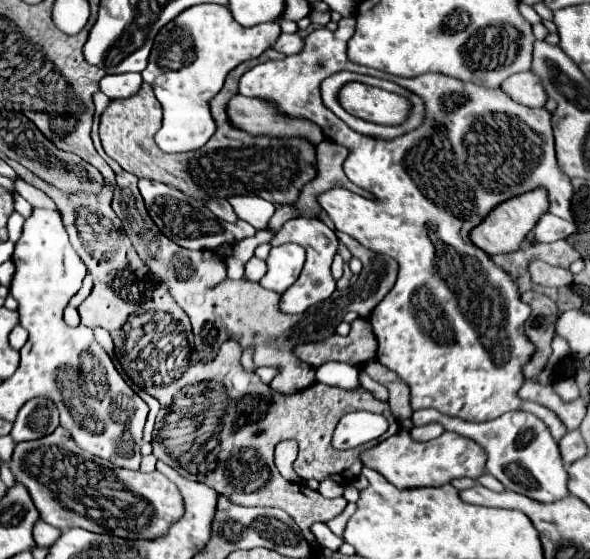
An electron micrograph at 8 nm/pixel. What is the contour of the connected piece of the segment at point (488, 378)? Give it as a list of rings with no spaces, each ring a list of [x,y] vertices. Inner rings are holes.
[[[355,17],[341,19],[335,31],[329,31],[325,27],[309,33],[305,37],[301,53],[289,55],[283,61],[259,63],[249,69],[239,81],[239,91],[247,97],[271,99],[279,107],[279,111],[291,117],[311,119],[323,129],[323,135],[349,149],[349,157],[343,163],[345,175],[351,183],[369,191],[375,199],[355,195],[347,189],[331,189],[327,193],[321,193],[317,201],[327,211],[337,231],[355,237],[367,249],[389,255],[399,263],[399,277],[395,287],[373,309],[369,321],[379,343],[377,361],[395,371],[409,385],[411,407],[433,407],[445,415],[477,423],[497,419],[507,411],[523,409],[537,415],[549,427],[551,435],[559,441],[567,433],[563,421],[551,409],[517,397],[517,391],[523,385],[521,367],[535,351],[533,343],[523,335],[523,323],[531,315],[531,307],[519,299],[515,281],[503,269],[499,269],[487,253],[483,253],[469,241],[469,229],[473,225],[479,225],[479,221],[493,207],[533,189],[547,191],[549,213],[561,219],[573,219],[573,187],[569,177],[565,177],[557,167],[551,113],[547,113],[545,109],[529,109],[525,105],[519,105],[511,101],[501,89],[483,89],[475,83],[469,85],[439,73],[425,73],[413,79],[405,79],[393,75],[389,77],[387,73],[355,65],[347,59],[345,53],[347,41],[353,37],[353,33]],[[339,71],[383,77],[409,89],[411,93],[417,93],[425,101],[425,121],[417,129],[395,139],[375,139],[353,131],[329,109],[325,109],[319,97],[319,83],[325,79],[325,75]]]

